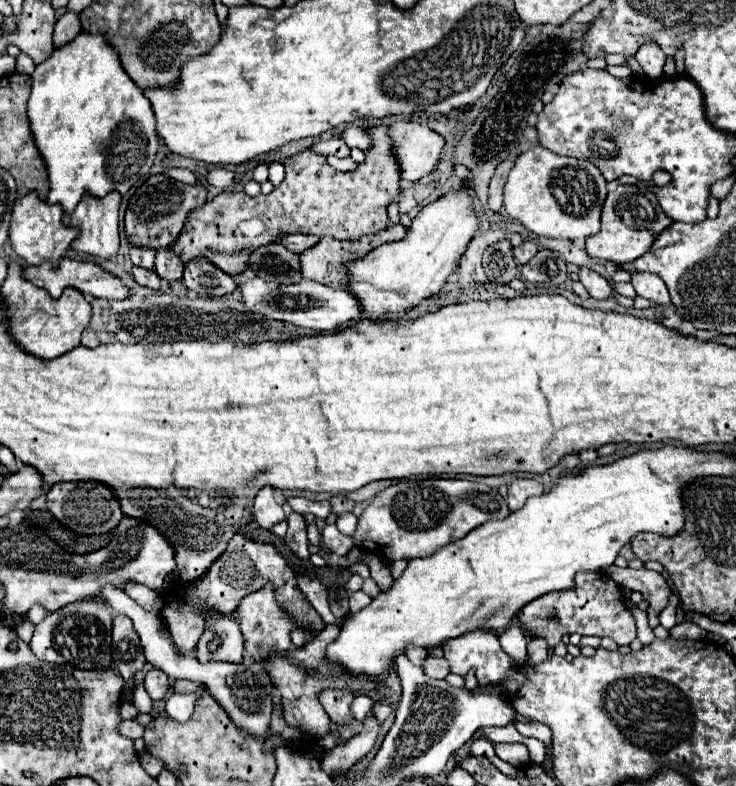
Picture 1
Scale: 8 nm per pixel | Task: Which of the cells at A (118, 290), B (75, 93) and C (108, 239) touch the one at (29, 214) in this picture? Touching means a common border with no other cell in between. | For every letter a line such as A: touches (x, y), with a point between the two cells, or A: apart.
A: touches (48, 260)
B: touches (56, 203)
C: touches (72, 226)

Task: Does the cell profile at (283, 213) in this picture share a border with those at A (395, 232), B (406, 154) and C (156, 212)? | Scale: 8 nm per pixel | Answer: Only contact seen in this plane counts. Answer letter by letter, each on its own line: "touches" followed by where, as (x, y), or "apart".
A: touches (353, 238)
B: touches (394, 155)
C: touches (185, 222)

